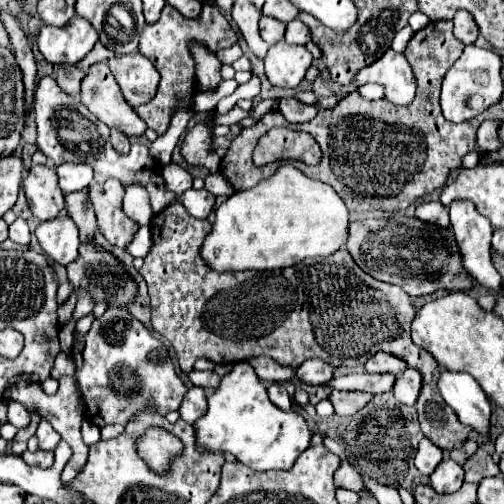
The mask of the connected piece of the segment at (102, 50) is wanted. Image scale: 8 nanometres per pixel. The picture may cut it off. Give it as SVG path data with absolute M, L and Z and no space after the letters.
M100 41L94 45L94 49L76 65L76 67L84 67L84 71L88 71L94 63L100 63L100 61L108 61L108 59L112 59L116 53L114 51L110 51L108 47L104 47Z

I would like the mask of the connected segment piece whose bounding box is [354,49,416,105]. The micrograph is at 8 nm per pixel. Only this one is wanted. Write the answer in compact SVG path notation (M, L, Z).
M394 49L386 51L372 67L364 67L354 77L356 85L364 83L380 83L386 87L386 99L396 105L408 105L414 99L416 81L412 75L412 69L402 53L396 53Z

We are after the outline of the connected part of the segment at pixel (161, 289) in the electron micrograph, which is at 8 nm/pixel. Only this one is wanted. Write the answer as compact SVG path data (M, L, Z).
M180 201L170 203L164 211L152 217L154 233L152 233L152 249L144 257L144 265L140 269L140 275L148 283L148 293L152 299L152 327L164 335L176 355L182 373L190 373L194 369L196 359L206 357L216 365L228 365L236 361L246 361L256 355L272 357L280 365L300 367L306 359L318 357L326 363L332 363L334 367L356 367L364 365L370 355L376 351L392 353L406 361L408 367L418 369L424 377L422 393L416 401L418 419L422 433L436 443L440 449L450 451L454 447L460 447L472 433L472 427L462 425L452 411L440 399L438 387L436 387L436 375L438 375L438 363L436 359L422 347L414 345L410 339L410 323L416 315L414 301L408 293L404 293L400 287L376 281L374 277L366 275L350 257L346 247L338 249L330 257L314 257L306 259L298 265L292 265L288 269L274 269L274 271L214 271L200 255L200 247L204 243L204 237L212 231L212 225L208 219L196 219L192 217Z

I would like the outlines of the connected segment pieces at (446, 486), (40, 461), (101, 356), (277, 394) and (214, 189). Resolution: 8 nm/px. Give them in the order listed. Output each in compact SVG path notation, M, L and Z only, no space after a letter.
M450 457L442 459L430 475L430 485L436 493L456 493L464 483L464 469Z
M40 449L34 451L34 453L24 451L24 453L22 453L22 459L24 459L28 465L38 465L38 467L42 467L42 469L52 467L52 463L54 463L54 455L48 453L48 451L40 451Z
M108 307L106 313L92 321L90 331L84 335L82 363L76 371L76 381L82 393L96 393L96 403L104 423L128 423L132 411L152 395L162 401L160 415L180 407L186 385L176 375L168 351L126 307Z
M268 385L268 395L270 395L270 401L280 407L280 409L292 409L292 401L290 401L290 395L286 393L284 385Z
M216 173L216 175L208 175L206 179L204 179L204 189L206 191L210 191L212 195L232 195L234 191L232 191L232 187L230 187L230 183L224 179L224 175L220 175L220 173Z

